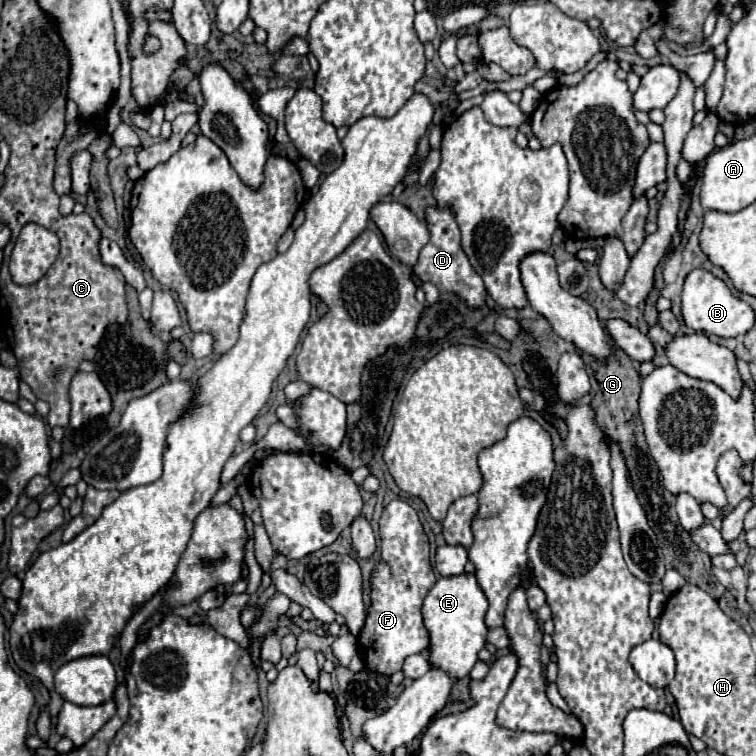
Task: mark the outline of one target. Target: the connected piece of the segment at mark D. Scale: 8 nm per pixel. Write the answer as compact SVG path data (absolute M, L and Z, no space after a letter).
M427 207L425 223L429 229L429 243L421 249L417 263L411 267L421 281L433 283L439 293L455 293L471 309L483 307L483 281L471 267L467 255L461 249L461 231L455 223L451 207Z

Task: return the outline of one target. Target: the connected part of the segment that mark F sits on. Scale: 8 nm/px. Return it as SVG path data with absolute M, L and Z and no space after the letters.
M393 499L383 509L383 515L379 519L379 537L381 537L381 541L379 541L381 557L379 557L379 563L371 571L371 593L369 593L371 605L367 607L365 627L357 637L357 645L359 645L359 655L363 657L363 661L369 669L391 677L393 673L397 673L403 667L405 657L409 657L413 653L421 653L423 649L429 647L429 635L423 625L421 605L423 605L423 599L429 593L429 589L435 585L435 575L433 575L431 561L429 561L429 539L417 517L417 511L411 505L407 505L401 499Z

